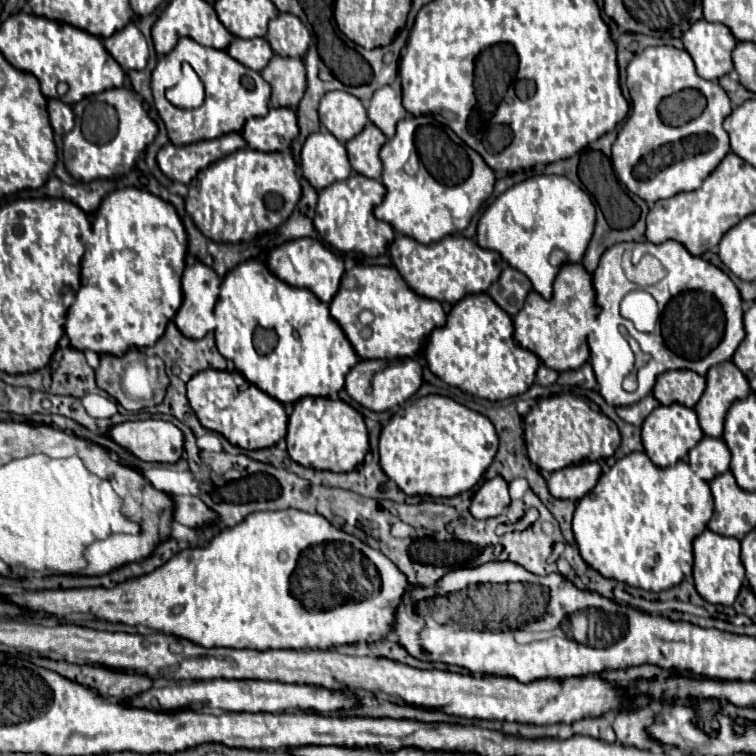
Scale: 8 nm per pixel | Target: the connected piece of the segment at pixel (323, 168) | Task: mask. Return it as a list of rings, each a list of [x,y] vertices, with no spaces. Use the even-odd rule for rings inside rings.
[[[318,131],[318,133],[312,133],[306,143],[302,145],[302,153],[300,153],[300,171],[304,175],[304,179],[316,189],[324,189],[336,181],[346,181],[348,175],[352,173],[350,169],[350,163],[348,163],[348,155],[346,155],[346,149],[344,145],[328,131]]]

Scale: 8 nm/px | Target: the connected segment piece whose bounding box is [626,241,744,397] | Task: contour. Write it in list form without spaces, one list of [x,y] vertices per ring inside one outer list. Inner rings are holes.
[[[648,241],[626,245],[632,251],[632,257],[652,255],[666,269],[666,277],[662,281],[646,287],[646,291],[658,301],[660,319],[652,333],[636,331],[636,341],[640,343],[642,351],[652,355],[646,367],[642,367],[638,373],[636,395],[650,395],[654,379],[664,371],[690,369],[698,375],[706,375],[712,365],[730,361],[744,339],[742,299],[730,277],[700,257],[692,257],[676,241],[664,241],[660,245]]]

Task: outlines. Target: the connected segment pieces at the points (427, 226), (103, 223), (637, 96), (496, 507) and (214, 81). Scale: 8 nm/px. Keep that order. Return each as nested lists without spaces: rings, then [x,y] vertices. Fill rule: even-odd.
[[[408,115],[396,125],[396,135],[388,139],[380,151],[386,195],[384,205],[380,203],[374,209],[374,217],[424,245],[446,235],[462,233],[472,215],[492,195],[496,181],[494,171],[488,169],[474,149],[460,139],[440,137],[438,125],[440,123],[432,115]]]
[[[136,187],[118,189],[110,193],[102,201],[92,225],[85,212],[84,215],[86,215],[86,221],[80,223],[80,239],[86,248],[80,259],[80,289],[78,293],[76,291],[70,295],[64,295],[64,303],[66,303],[64,334],[66,333],[66,337],[70,339],[70,345],[74,349],[78,351],[92,349],[98,355],[104,355],[104,353],[124,355],[130,347],[154,345],[162,337],[168,321],[174,317],[174,313],[182,303],[180,279],[182,279],[184,257],[186,257],[186,231],[180,217],[176,215],[174,207],[168,201]]]
[[[648,47],[638,53],[628,63],[626,85],[632,99],[632,111],[612,145],[612,167],[616,177],[628,187],[628,191],[636,193],[648,205],[682,191],[698,189],[730,151],[728,133],[722,127],[724,119],[732,111],[726,91],[716,81],[698,77],[692,57],[684,49],[676,47]]]
[[[494,477],[490,481],[484,481],[482,487],[476,491],[470,513],[474,519],[488,519],[496,517],[508,507],[510,495],[508,495],[508,483],[502,477]]]
[[[182,37],[178,45],[164,57],[158,59],[156,69],[152,71],[152,93],[158,115],[162,117],[168,137],[174,145],[188,145],[192,141],[216,139],[224,133],[242,131],[248,117],[264,117],[270,111],[270,85],[262,79],[260,73],[232,61],[226,51],[204,47],[190,37]],[[182,63],[190,63],[204,83],[206,97],[204,103],[196,109],[178,109],[166,99],[166,89],[174,87],[180,81]]]

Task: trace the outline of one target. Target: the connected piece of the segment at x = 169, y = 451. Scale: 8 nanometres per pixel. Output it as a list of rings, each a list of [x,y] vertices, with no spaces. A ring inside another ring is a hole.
[[[162,419],[118,423],[110,427],[108,437],[140,461],[174,463],[184,451],[184,437],[180,429]]]

